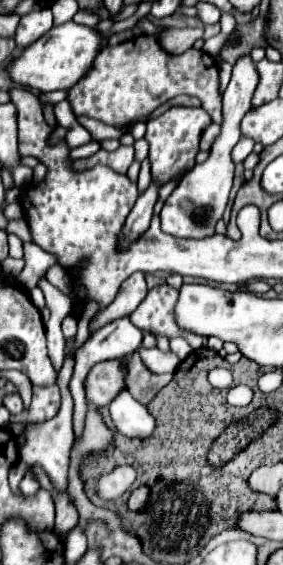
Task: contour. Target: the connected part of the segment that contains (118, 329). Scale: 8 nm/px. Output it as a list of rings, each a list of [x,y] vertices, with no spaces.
[[[122,317],[122,319],[116,319],[108,325],[104,325],[104,329],[96,331],[94,335],[90,335],[88,341],[78,349],[78,353],[76,353],[76,371],[74,371],[72,383],[70,383],[72,397],[74,397],[74,433],[76,433],[78,441],[84,433],[84,421],[86,421],[86,413],[88,413],[88,401],[86,401],[84,390],[86,373],[94,367],[94,363],[100,363],[100,361],[106,361],[106,359],[122,359],[122,357],[128,357],[128,355],[136,353],[138,347],[142,345],[142,337],[144,337],[144,331],[134,327],[128,317]]]

